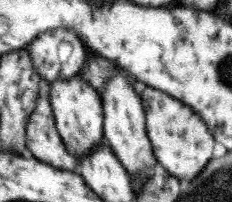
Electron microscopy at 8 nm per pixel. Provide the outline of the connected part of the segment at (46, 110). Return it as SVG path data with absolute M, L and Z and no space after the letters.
M41 80L33 111L25 126L25 143L35 159L51 167L72 170L76 164L73 154L67 153L54 126L54 117L48 97L47 81Z

